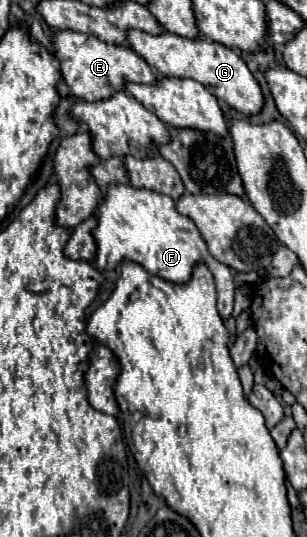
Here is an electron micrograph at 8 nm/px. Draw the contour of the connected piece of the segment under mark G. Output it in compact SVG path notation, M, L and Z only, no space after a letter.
M130 30L128 46L140 54L160 76L168 78L192 78L204 84L218 100L226 102L230 108L238 110L244 116L256 116L264 108L264 94L260 90L258 80L248 70L246 62L240 58L238 52L212 42L208 38L188 40L170 32L162 36L150 36L140 30Z

